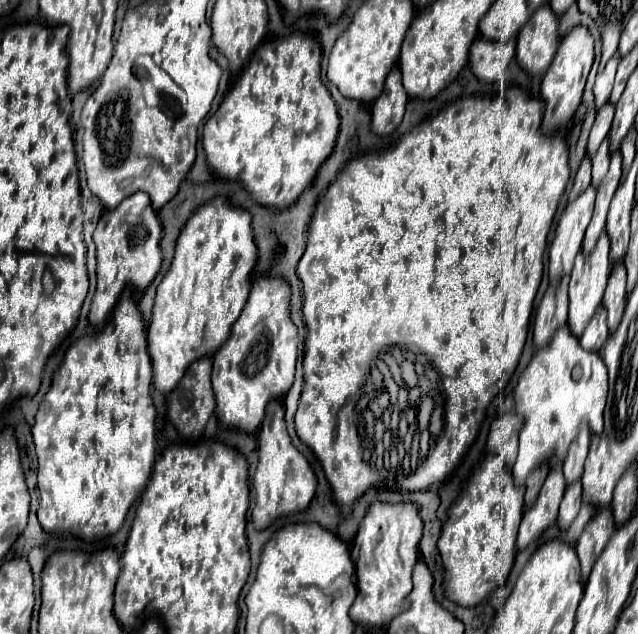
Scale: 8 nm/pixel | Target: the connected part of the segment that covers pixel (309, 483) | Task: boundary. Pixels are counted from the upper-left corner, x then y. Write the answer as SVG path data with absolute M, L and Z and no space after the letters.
M272 399L268 403L266 417L258 429L258 455L260 455L260 461L252 481L252 491L256 495L256 501L252 507L252 519L256 529L264 529L282 515L306 509L316 491L314 471L304 459L304 455L292 445L292 439L284 425L284 407L278 399Z

